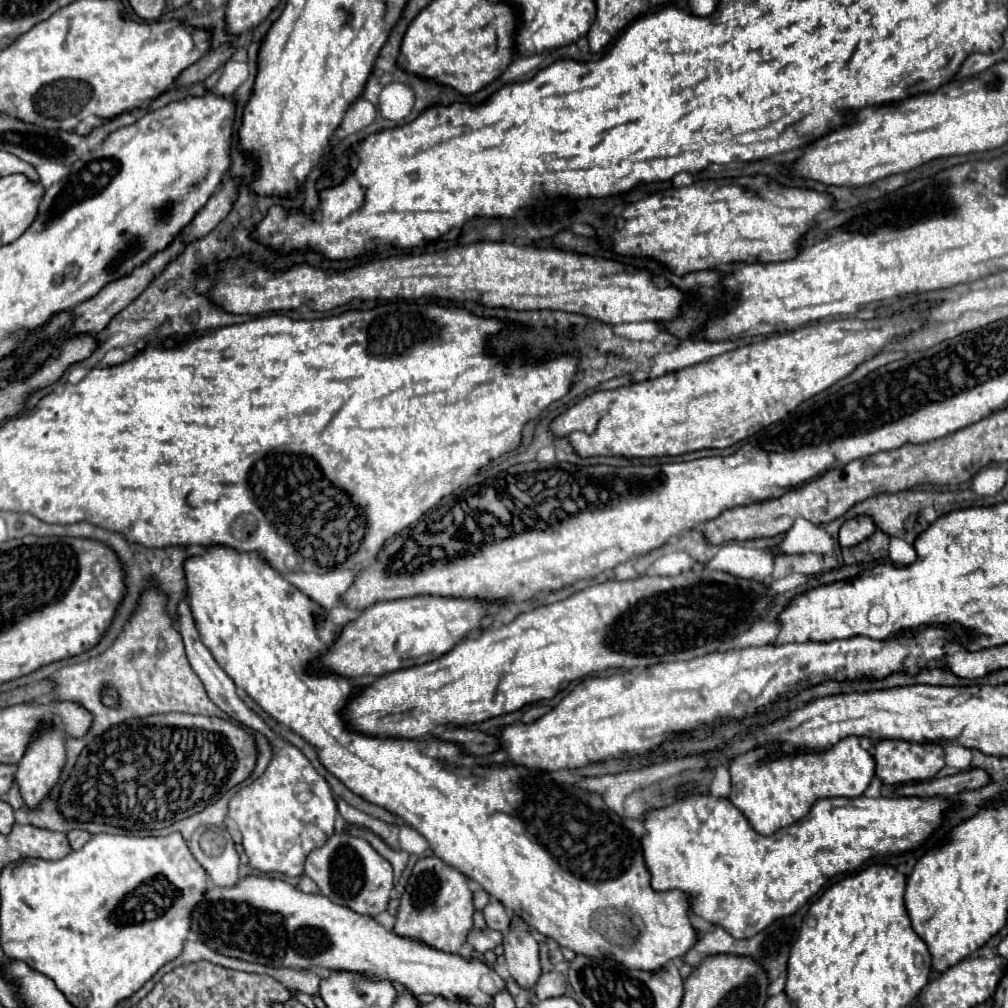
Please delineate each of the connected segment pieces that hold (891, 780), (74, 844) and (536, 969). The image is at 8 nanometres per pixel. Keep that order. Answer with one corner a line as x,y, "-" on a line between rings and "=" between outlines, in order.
881,740
875,746
877,776
885,784
903,784
909,780
931,780
943,766
941,744
919,744
907,740
=
71,830
71,832
67,834
67,838
69,838
71,848
73,848
73,850
79,850
79,848
91,838
91,834
85,832
85,830
=
513,918
513,926
503,938
503,948
509,974
523,990
533,988
541,976
539,944
531,932
519,928
519,918

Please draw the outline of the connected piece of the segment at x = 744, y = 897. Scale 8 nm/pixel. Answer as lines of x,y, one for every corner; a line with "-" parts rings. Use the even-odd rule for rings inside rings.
687,794
685,798
673,802
671,806
663,806
663,808
653,808
645,812
643,818
643,826
645,826
645,836
641,838
641,848
643,848
643,858
645,858
645,866
651,874
651,888
653,890
681,890
687,898
689,898
689,906
691,912
705,918
707,922
721,926
723,930
727,930
733,938
751,938
755,934
759,934
761,930
765,930
773,920
777,918
785,918
791,916
797,908
801,908
813,894
817,894
831,878
835,878
837,874
847,874
847,872
855,872
861,870
869,860
879,858
879,856
891,856
897,852
907,852
911,848
921,846
931,832
941,824
941,816
947,810
951,802
947,798
929,798
929,800
921,800
921,798
825,798
825,800
817,800
811,810
807,812
805,818
801,818
801,824
795,822
791,826
785,826
781,830
777,830
771,836
763,836
759,832
755,832
751,828
751,824
747,822
747,818
743,816
741,810
737,810
727,798
717,798
711,794

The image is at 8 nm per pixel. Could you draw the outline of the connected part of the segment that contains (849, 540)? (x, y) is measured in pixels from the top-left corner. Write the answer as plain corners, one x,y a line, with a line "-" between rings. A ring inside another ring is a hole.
849,518
839,530
839,542
841,546
855,546
869,538
875,530
877,528
873,526
873,522
869,522
869,518

